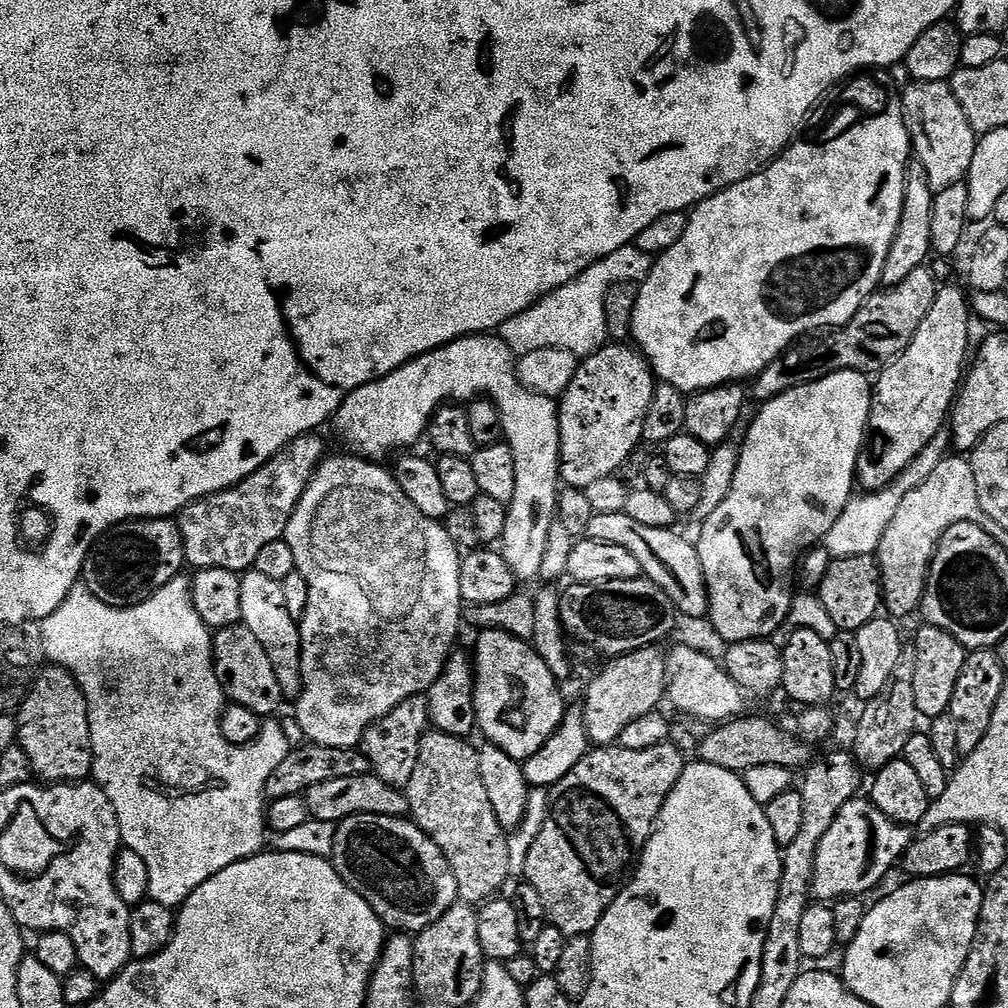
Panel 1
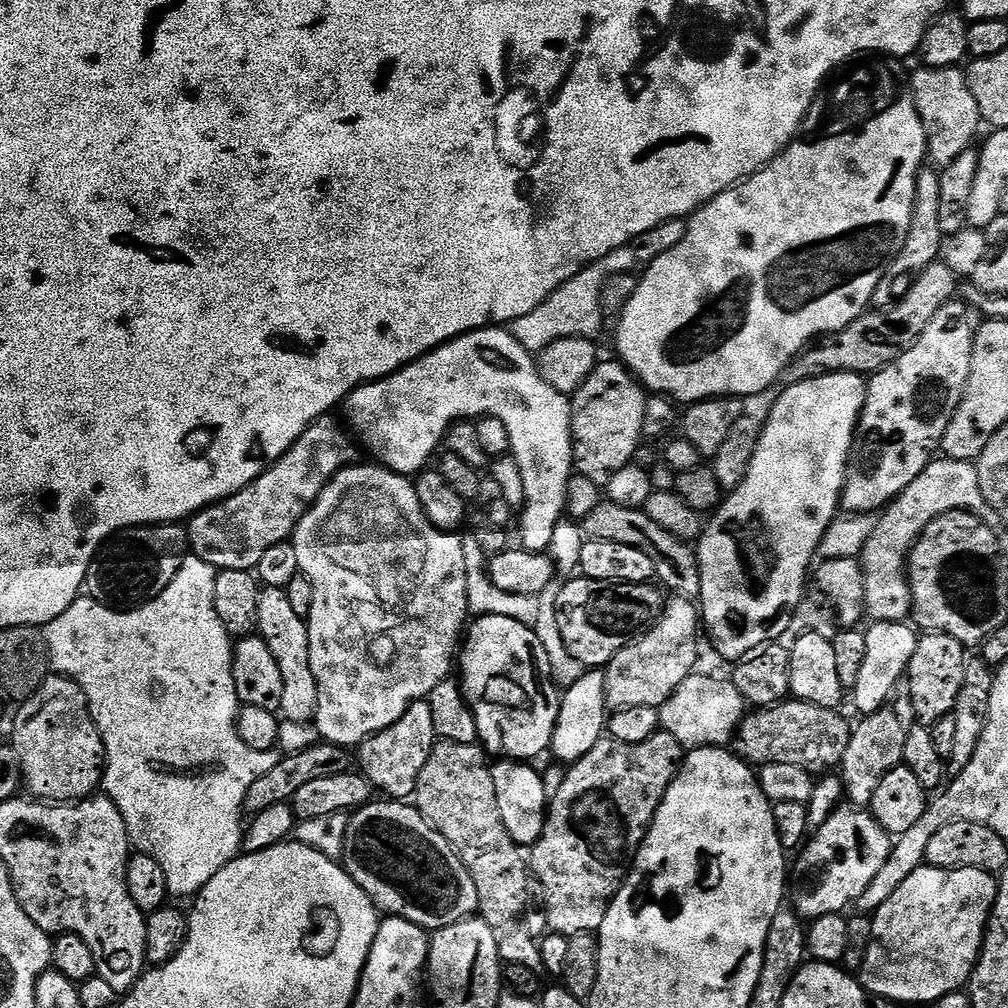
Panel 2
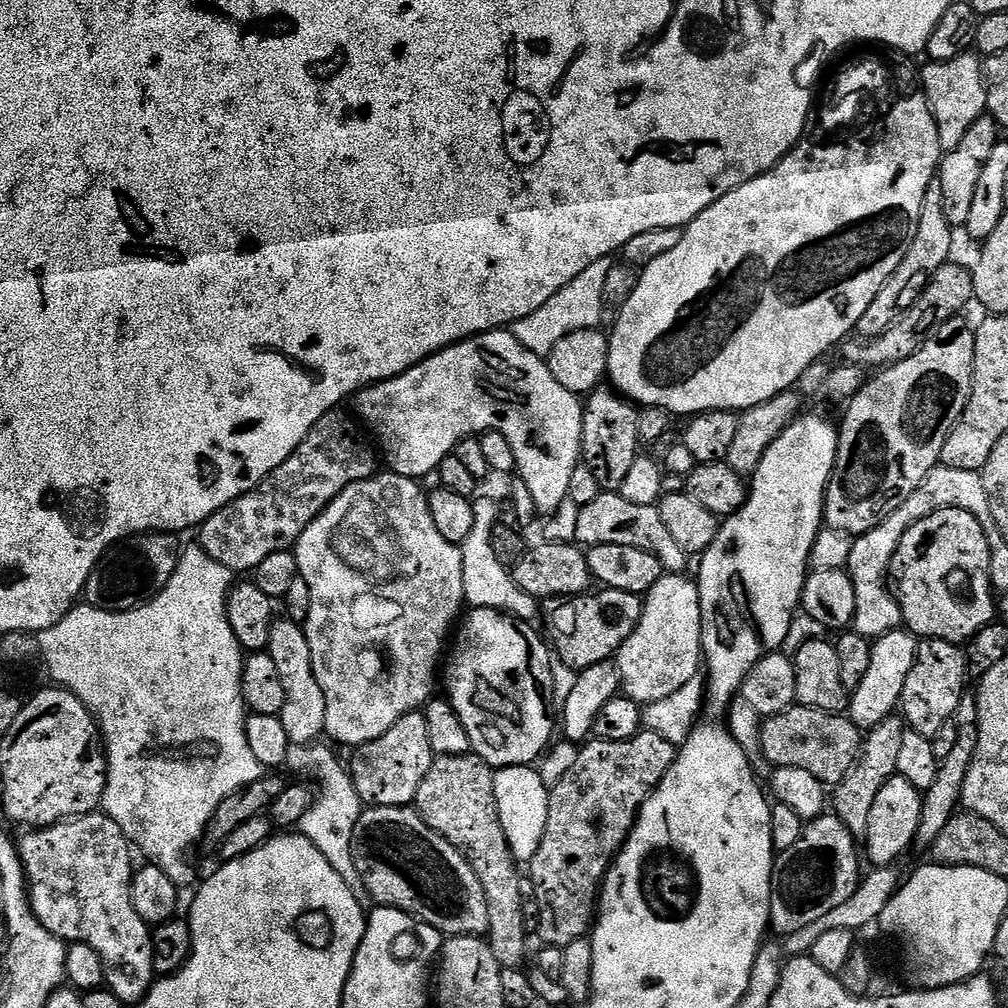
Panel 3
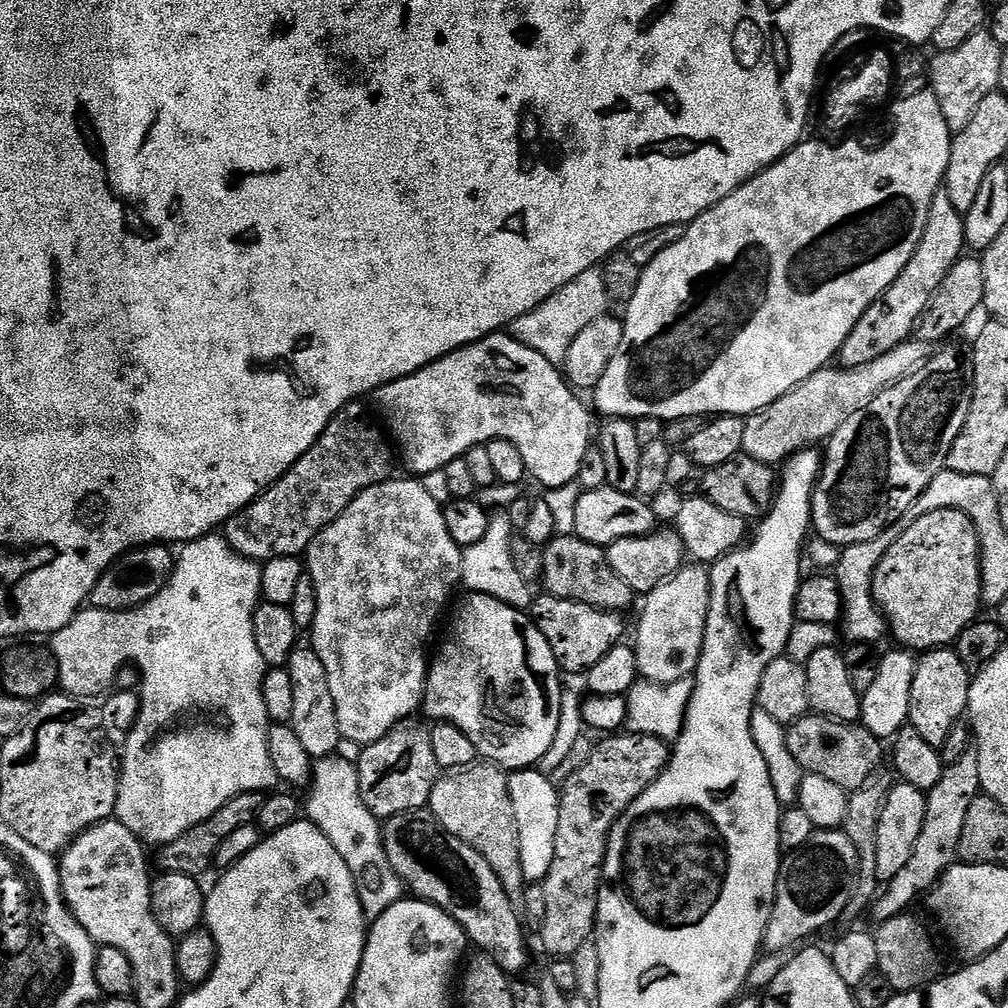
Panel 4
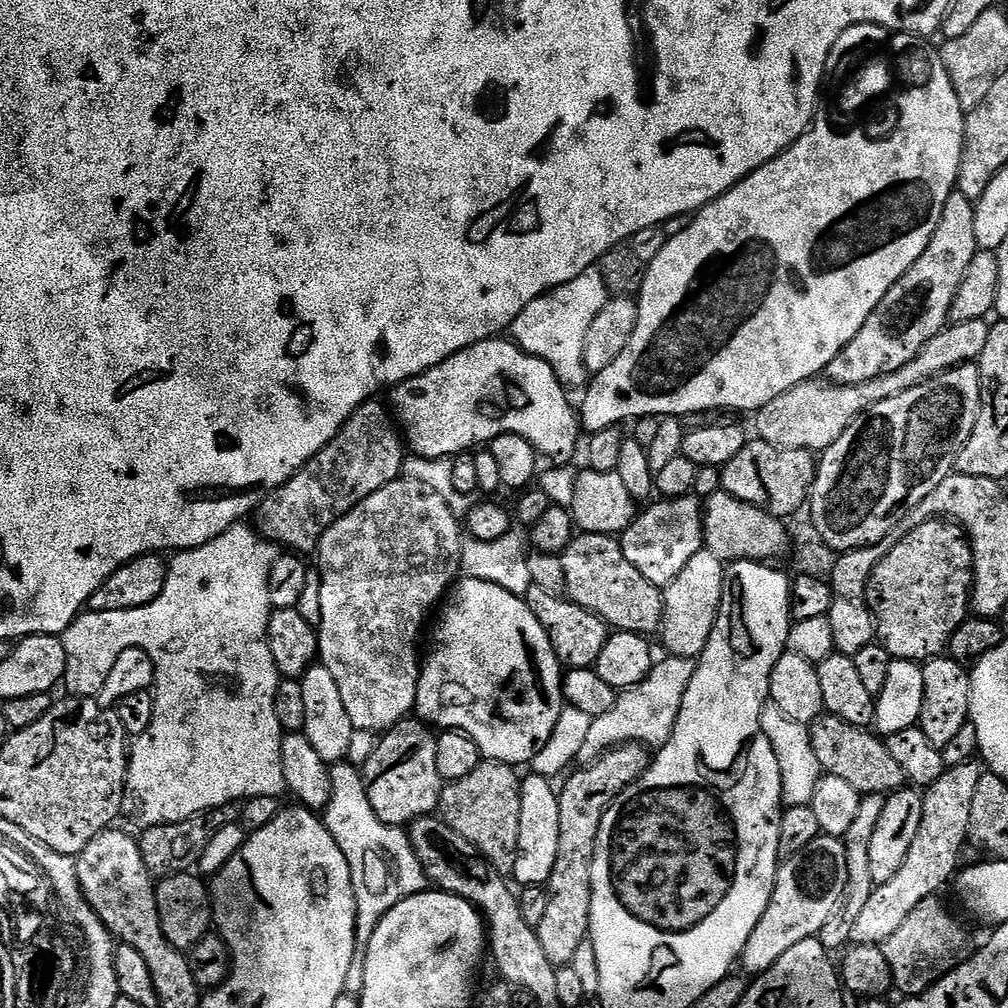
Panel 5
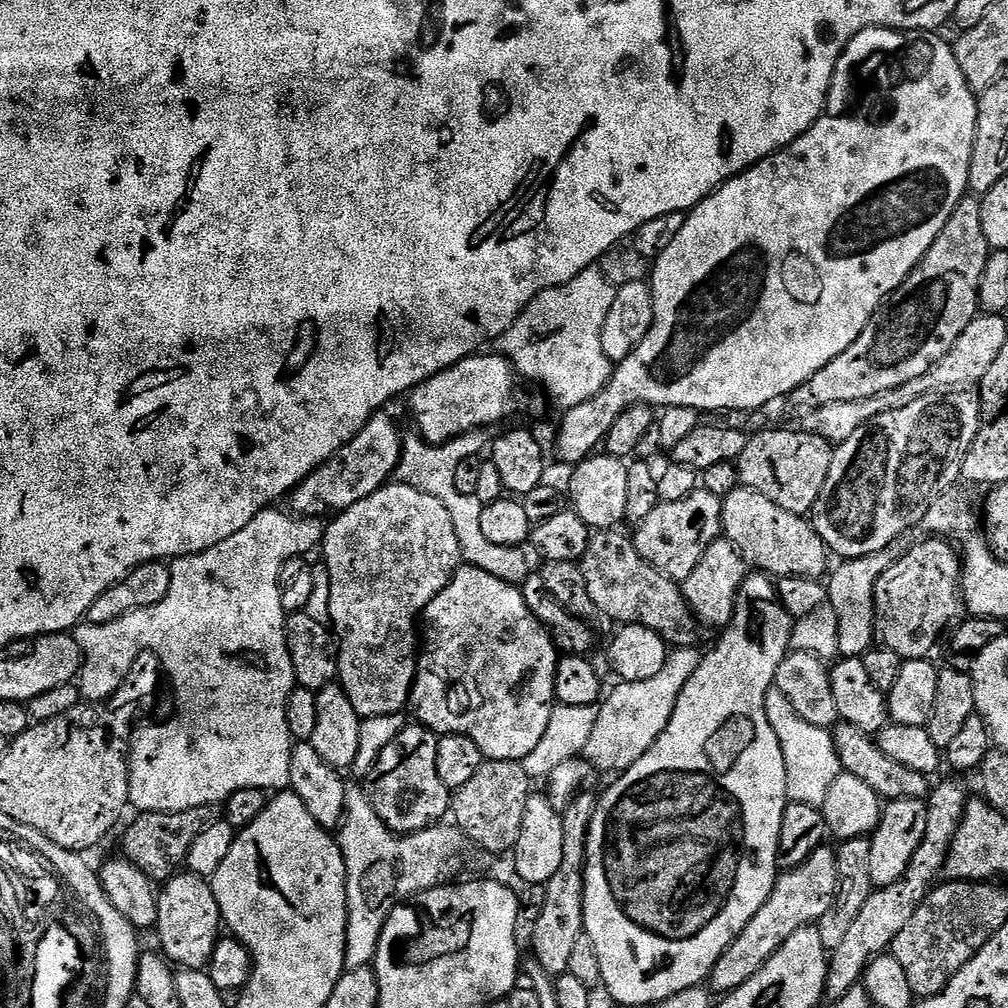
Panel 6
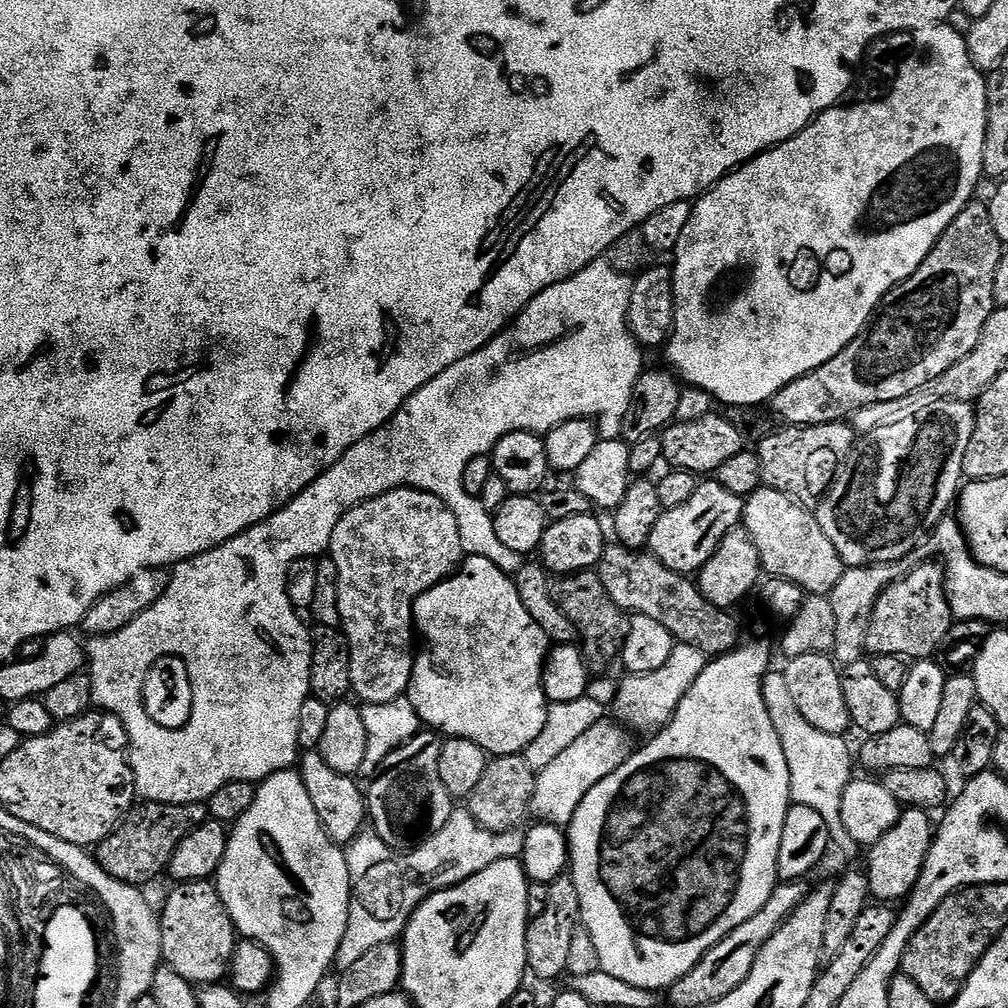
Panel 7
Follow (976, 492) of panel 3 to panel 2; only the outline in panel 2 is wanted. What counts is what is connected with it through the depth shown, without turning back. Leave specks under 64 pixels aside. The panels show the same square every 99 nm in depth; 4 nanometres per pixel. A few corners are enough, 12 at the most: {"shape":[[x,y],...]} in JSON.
{"shape":[[933,459],[859,554],[872,622],[912,615],[908,555],[947,512],[985,507],[975,463]]}

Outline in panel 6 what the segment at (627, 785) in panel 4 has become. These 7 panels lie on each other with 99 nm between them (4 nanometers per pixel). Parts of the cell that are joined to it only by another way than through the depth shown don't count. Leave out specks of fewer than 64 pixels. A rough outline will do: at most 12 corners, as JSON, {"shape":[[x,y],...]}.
{"shape":[[597,797],[562,812],[562,863],[543,885],[535,963],[563,976],[584,930],[584,867]]}

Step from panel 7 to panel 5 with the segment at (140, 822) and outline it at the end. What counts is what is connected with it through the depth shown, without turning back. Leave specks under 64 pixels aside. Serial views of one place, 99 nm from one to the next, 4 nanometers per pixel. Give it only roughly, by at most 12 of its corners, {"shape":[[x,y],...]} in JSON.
{"shape":[[233,802],[182,822],[144,828],[142,862],[153,878],[188,874]]}

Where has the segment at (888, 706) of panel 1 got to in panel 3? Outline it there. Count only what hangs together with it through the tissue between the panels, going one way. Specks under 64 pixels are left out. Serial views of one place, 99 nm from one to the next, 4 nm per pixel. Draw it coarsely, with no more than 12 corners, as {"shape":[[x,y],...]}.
{"shape":[[906,724],[871,729],[852,773],[834,788],[838,815],[863,825],[891,776]]}

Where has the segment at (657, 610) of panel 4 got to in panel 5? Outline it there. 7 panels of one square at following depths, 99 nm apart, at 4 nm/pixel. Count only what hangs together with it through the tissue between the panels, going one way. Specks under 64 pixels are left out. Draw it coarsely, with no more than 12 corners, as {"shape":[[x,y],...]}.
{"shape":[[702,550],[663,589],[658,639],[699,658],[718,618],[725,561]]}

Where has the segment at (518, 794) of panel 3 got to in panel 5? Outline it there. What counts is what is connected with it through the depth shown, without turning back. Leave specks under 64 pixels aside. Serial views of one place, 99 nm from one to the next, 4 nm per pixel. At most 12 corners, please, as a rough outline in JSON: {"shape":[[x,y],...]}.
{"shape":[[547,776],[520,781],[520,884],[547,885],[560,797]]}

